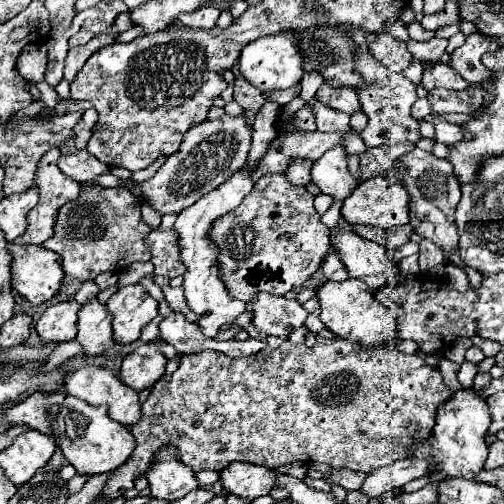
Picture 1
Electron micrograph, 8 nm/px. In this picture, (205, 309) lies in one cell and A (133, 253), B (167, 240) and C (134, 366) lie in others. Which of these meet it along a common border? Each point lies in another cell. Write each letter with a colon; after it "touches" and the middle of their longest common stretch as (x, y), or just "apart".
A: apart
B: touches (179, 251)
C: apart

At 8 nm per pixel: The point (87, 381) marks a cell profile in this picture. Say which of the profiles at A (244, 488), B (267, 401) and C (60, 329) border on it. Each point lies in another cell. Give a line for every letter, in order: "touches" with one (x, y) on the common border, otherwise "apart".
A: apart
B: touches (139, 419)
C: apart

